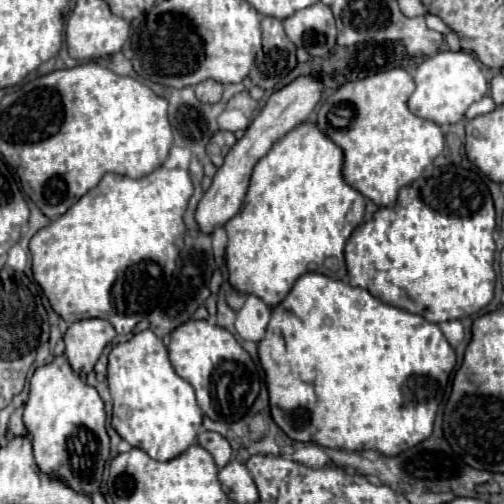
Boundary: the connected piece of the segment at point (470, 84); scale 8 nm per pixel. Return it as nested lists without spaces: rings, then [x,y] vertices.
[[[460,50],[460,52],[438,52],[434,56],[428,56],[420,62],[420,66],[416,68],[414,74],[416,80],[416,90],[408,100],[408,108],[426,120],[434,120],[436,124],[444,126],[444,124],[456,124],[464,118],[468,106],[472,102],[478,102],[480,98],[484,98],[484,94],[488,92],[488,80],[480,70],[478,60]]]

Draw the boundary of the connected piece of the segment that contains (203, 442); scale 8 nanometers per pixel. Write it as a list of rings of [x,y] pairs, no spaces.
[[[208,430],[200,432],[198,434],[198,444],[214,456],[214,462],[216,462],[218,468],[226,466],[232,458],[232,448],[230,448],[228,440],[224,436],[220,436],[218,432],[208,432]]]

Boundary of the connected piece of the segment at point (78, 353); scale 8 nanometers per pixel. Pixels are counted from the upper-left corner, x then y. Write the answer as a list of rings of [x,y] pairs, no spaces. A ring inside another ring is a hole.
[[[90,318],[70,324],[64,334],[64,356],[72,370],[80,376],[88,376],[94,370],[94,364],[98,362],[104,346],[112,342],[114,336],[114,326],[106,320]]]

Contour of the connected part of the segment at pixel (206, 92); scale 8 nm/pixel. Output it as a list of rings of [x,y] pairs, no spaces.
[[[204,80],[204,82],[200,82],[194,90],[196,90],[196,98],[198,98],[200,102],[214,104],[214,102],[218,102],[218,100],[222,98],[224,86],[222,86],[220,82],[216,82],[216,80]]]

